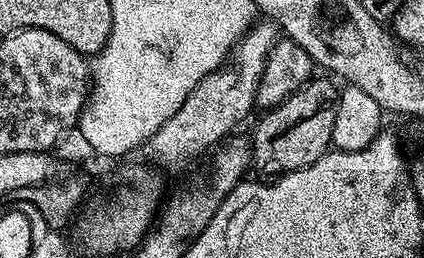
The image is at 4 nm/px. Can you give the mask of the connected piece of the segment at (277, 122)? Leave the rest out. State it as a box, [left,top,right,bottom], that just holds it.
[251,77,339,176]

